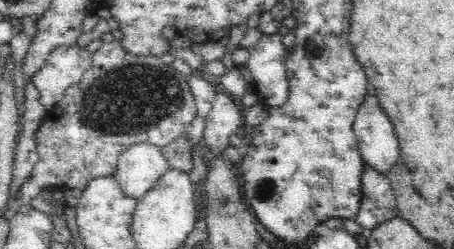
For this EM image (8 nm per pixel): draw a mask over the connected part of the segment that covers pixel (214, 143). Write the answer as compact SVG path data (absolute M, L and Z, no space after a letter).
M216 93L210 112L205 116L203 140L211 152L225 150L229 135L244 124L242 106L230 94Z

